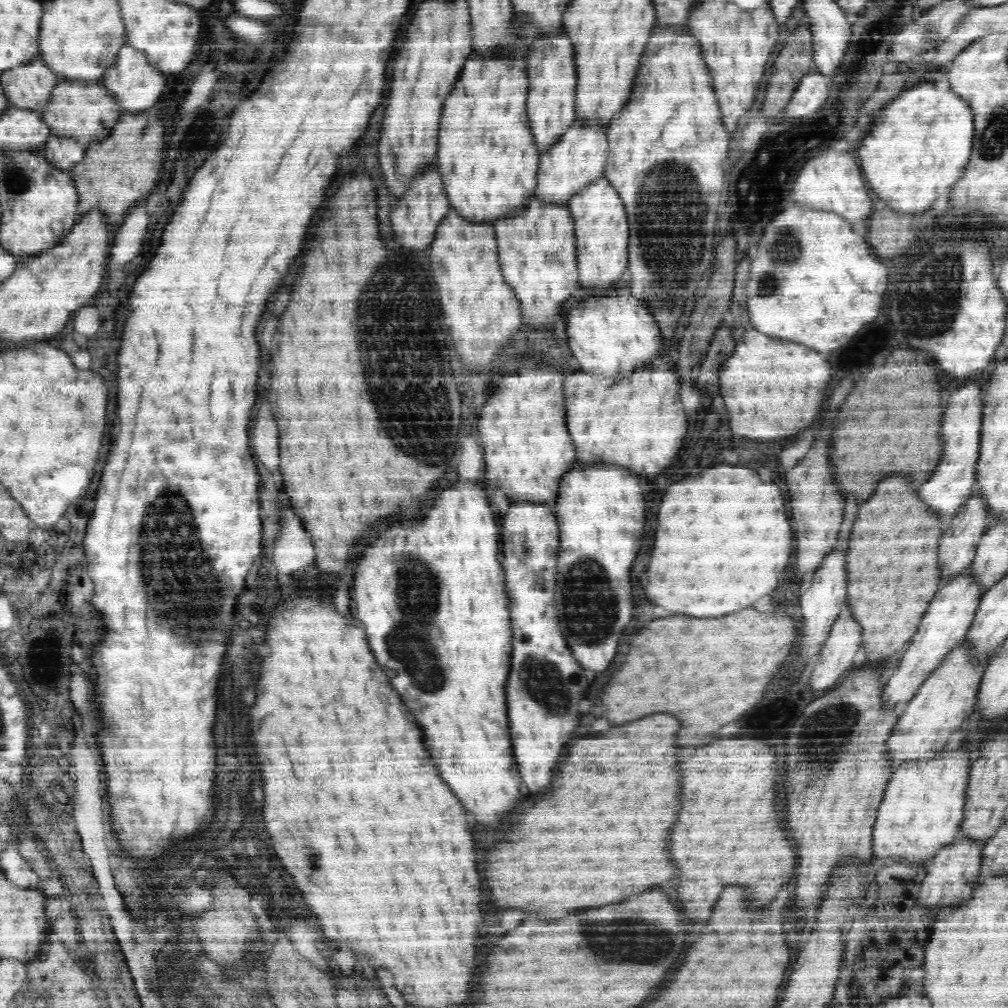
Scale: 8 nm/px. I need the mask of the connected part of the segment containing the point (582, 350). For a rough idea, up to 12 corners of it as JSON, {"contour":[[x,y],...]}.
{"contour":[[625,284],[577,298],[566,336],[582,370],[628,376],[670,349]]}

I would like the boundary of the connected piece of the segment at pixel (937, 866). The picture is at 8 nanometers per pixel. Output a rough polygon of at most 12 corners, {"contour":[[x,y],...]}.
{"contour":[[980,842],[946,844],[918,894],[926,914],[968,900],[980,881]]}

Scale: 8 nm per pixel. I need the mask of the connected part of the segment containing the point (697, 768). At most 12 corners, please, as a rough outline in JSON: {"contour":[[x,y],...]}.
{"contour":[[764,740],[682,762],[670,856],[686,918],[794,876]]}

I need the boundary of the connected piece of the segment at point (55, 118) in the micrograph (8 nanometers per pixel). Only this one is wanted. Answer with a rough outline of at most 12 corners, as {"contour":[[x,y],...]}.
{"contour":[[59,82],[40,111],[51,134],[104,140],[122,108],[102,84]]}

